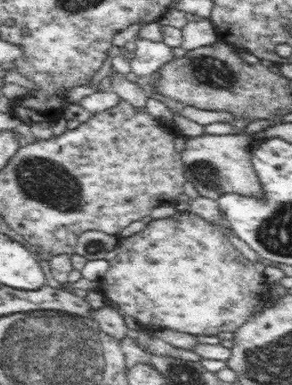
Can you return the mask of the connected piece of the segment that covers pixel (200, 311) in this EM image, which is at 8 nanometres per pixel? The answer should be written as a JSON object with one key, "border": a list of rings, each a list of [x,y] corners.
{"border":[[[176,211],[174,215],[164,218],[164,219],[152,219],[146,224],[146,227],[140,232],[125,237],[122,239],[122,243],[116,247],[116,256],[109,261],[110,267],[106,271],[106,275],[98,282],[100,289],[102,289],[102,294],[106,295],[108,302],[116,303],[120,306],[126,315],[130,315],[138,324],[142,325],[146,331],[158,332],[159,330],[172,329],[182,333],[191,333],[191,335],[198,336],[215,336],[218,332],[236,332],[247,320],[249,320],[249,315],[254,313],[258,303],[262,301],[266,289],[264,289],[264,283],[244,283],[244,279],[248,277],[256,277],[256,267],[254,262],[246,258],[234,245],[228,240],[228,236],[224,234],[216,224],[206,221],[203,217],[192,213],[191,211]]]}

